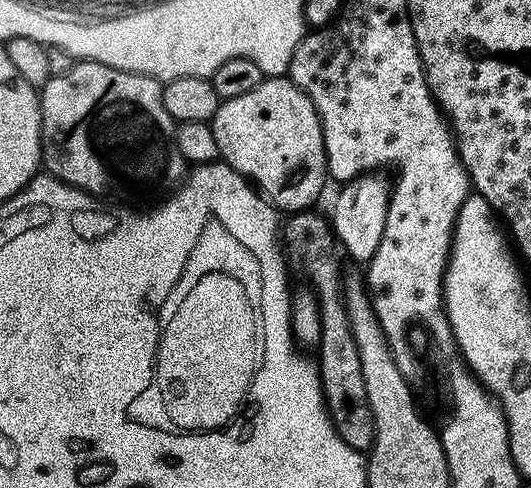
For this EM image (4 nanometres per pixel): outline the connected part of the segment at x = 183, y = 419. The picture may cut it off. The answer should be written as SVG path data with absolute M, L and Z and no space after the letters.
M181 302L175 303L174 311L169 313L165 317L164 323L160 328L160 335L158 337L158 353L154 355L154 370L151 375L151 380L154 382L154 388L150 388L150 392L146 392L146 396L140 394L142 398L142 412L138 412L138 420L142 420L142 424L147 424L148 426L152 426L156 430L168 430L169 432L213 432L215 430L222 430L227 427L235 418L230 414L230 404L234 404L234 400L238 399L238 396L242 398L245 397L245 394L242 392L242 388L248 390L250 387L246 385L246 380L249 380L251 383L255 383L256 380L256 365L260 360L260 320L256 313L253 312L251 308L210 308L206 305L205 302L199 302L199 304L181 304Z

